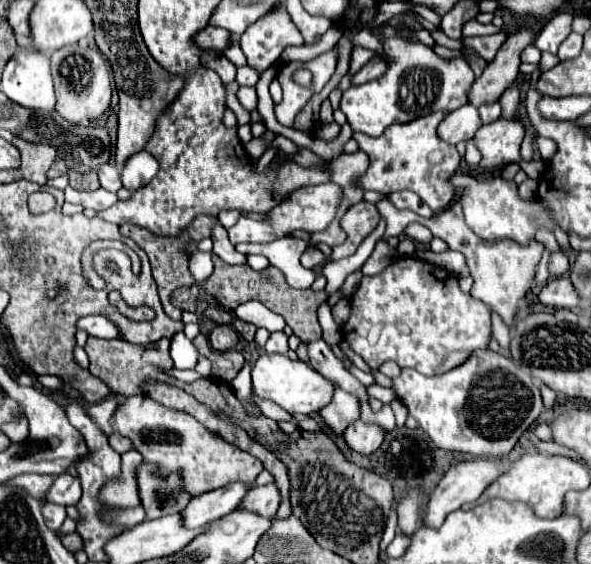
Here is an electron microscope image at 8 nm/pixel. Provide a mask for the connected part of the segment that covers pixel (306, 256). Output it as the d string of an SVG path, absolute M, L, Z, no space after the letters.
M307 248L307 250L303 252L303 256L301 256L301 264L303 264L305 268L313 268L313 266L321 264L323 260L325 260L325 256L323 256L323 252L321 252L319 248Z

